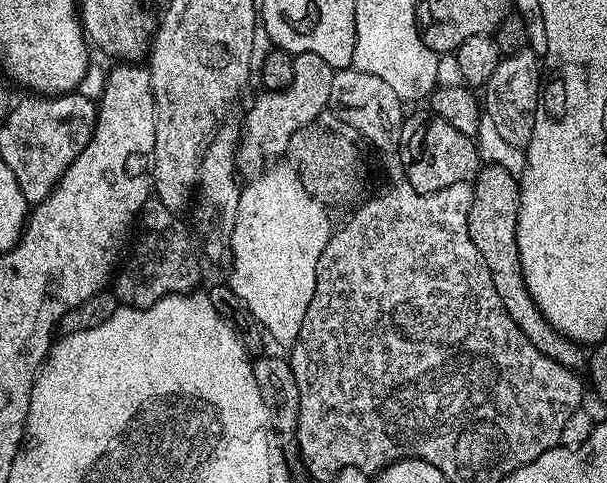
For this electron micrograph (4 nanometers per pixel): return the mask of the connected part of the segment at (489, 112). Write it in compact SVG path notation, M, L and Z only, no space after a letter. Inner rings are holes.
M524 50L511 56L503 56L497 70L493 70L493 78L485 86L485 115L493 118L493 126L509 146L526 149L531 141L535 115L539 109L541 95L541 60L534 52Z

